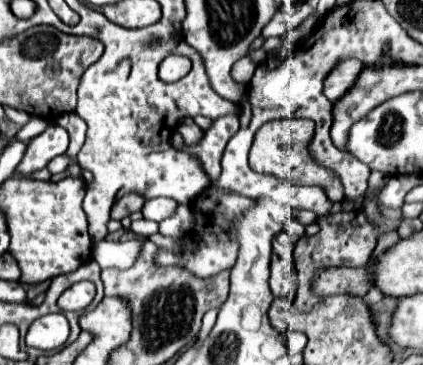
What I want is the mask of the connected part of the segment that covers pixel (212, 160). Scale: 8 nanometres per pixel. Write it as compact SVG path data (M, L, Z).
M224 115L218 117L212 127L204 133L202 141L194 147L184 147L184 151L194 153L200 161L204 171L210 175L210 179L218 179L220 175L220 159L224 153L226 143L230 141L230 137L240 129L238 123L238 115Z

